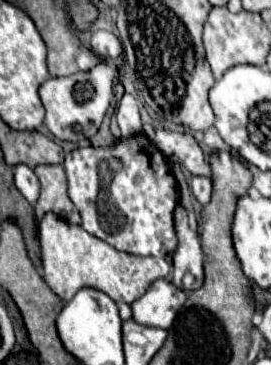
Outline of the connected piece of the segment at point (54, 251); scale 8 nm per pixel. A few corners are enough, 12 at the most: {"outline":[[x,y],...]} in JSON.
{"outline":[[53,212],[39,222],[43,280],[131,304],[171,270],[111,248]]}

